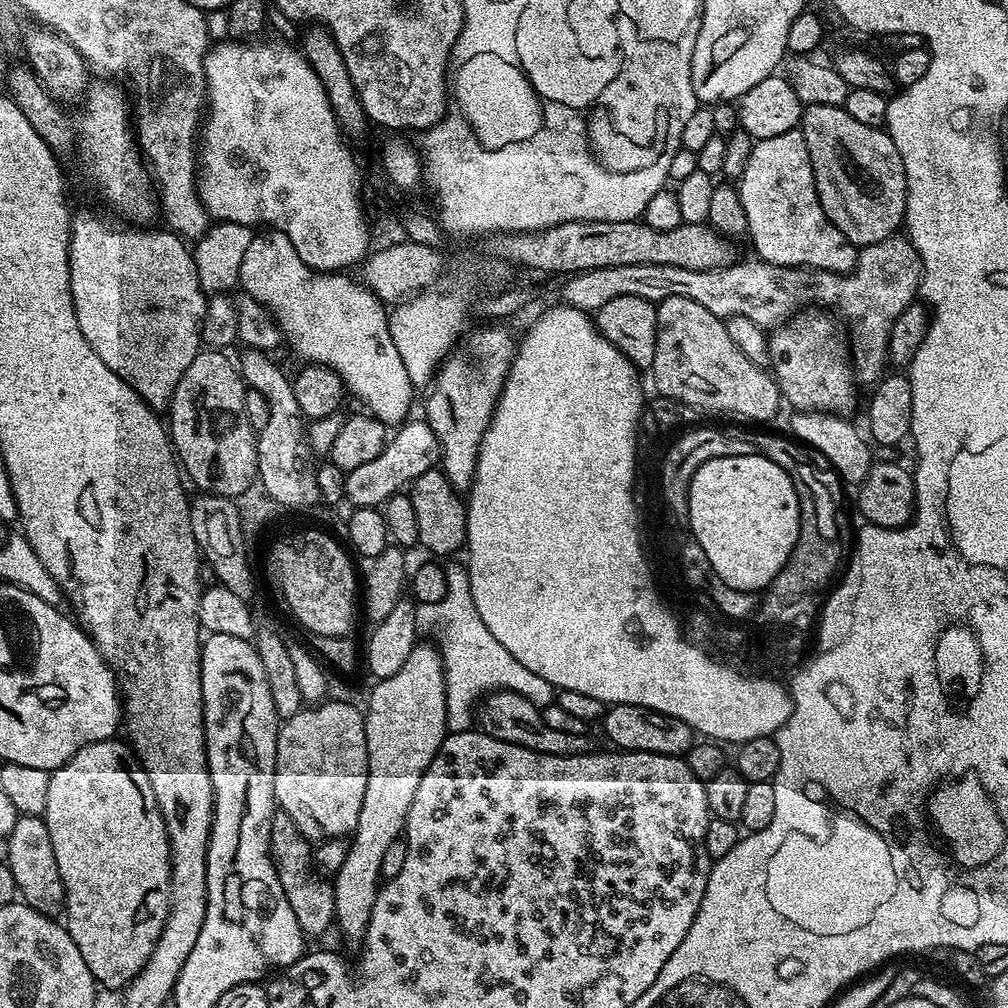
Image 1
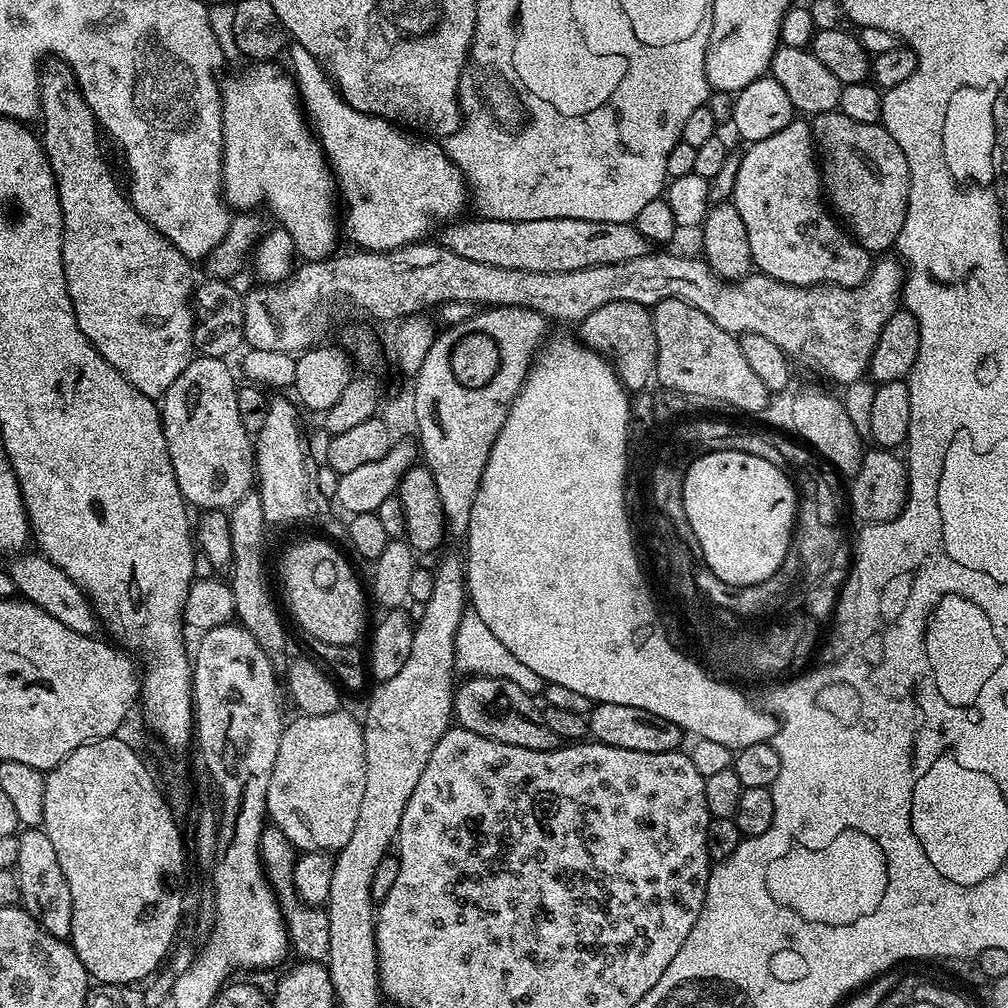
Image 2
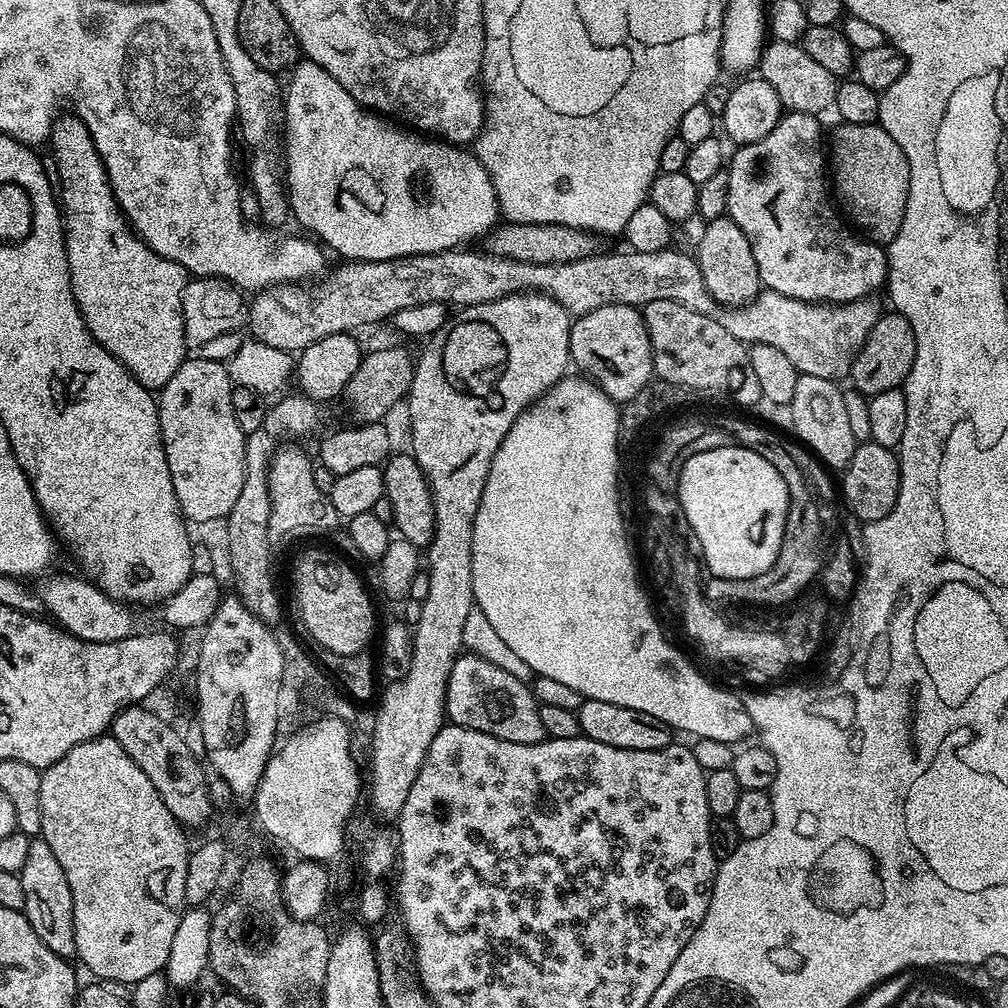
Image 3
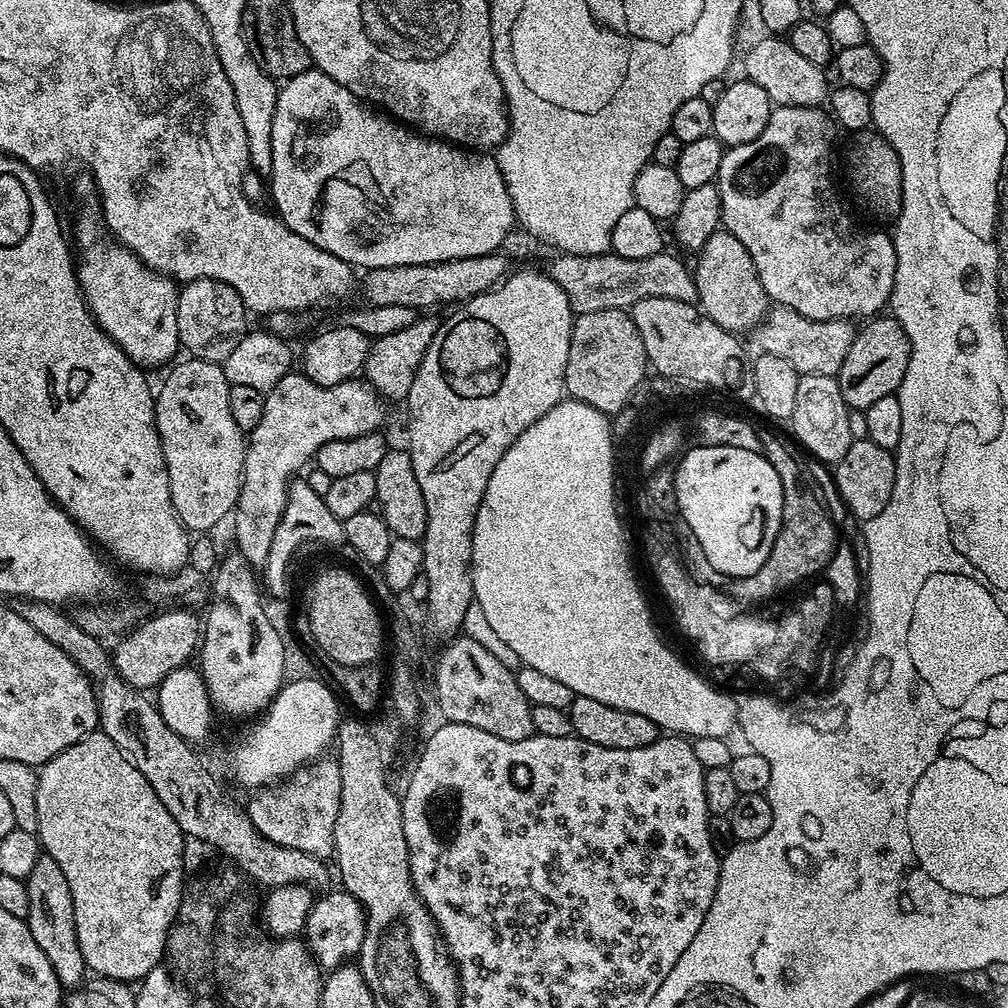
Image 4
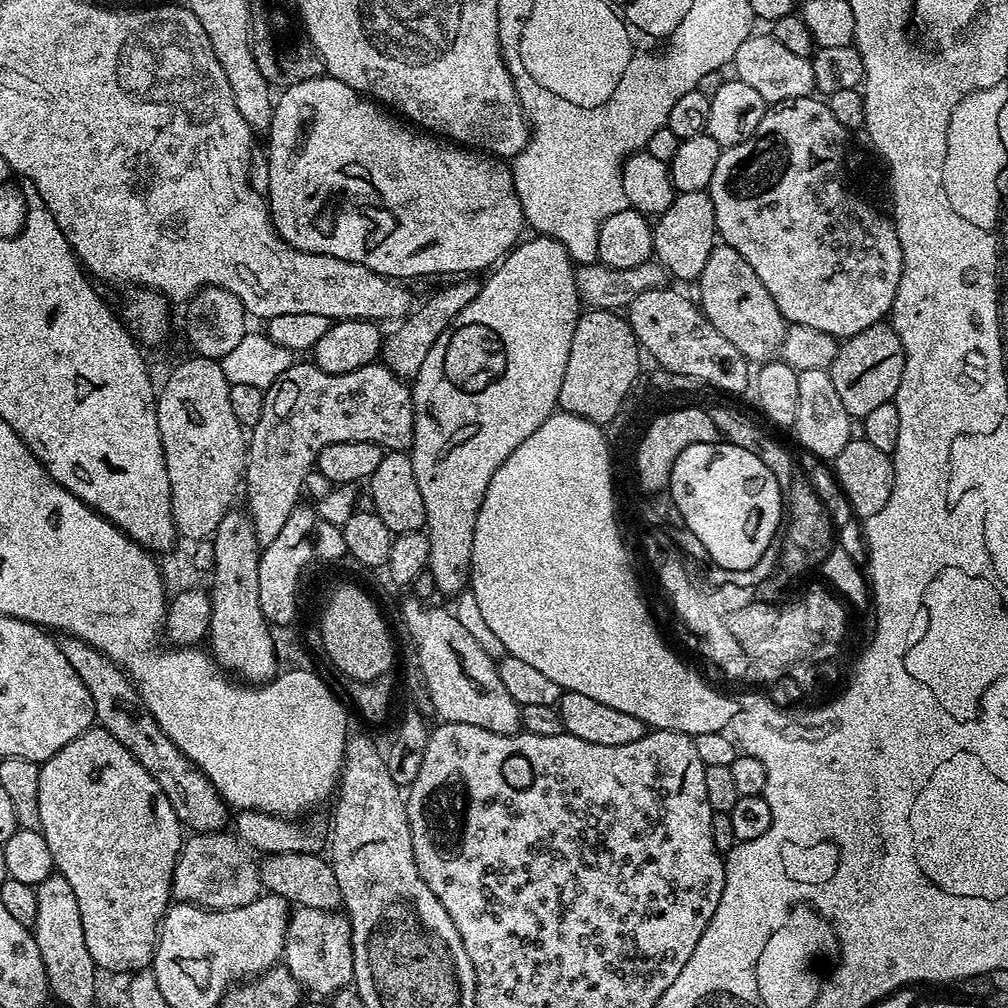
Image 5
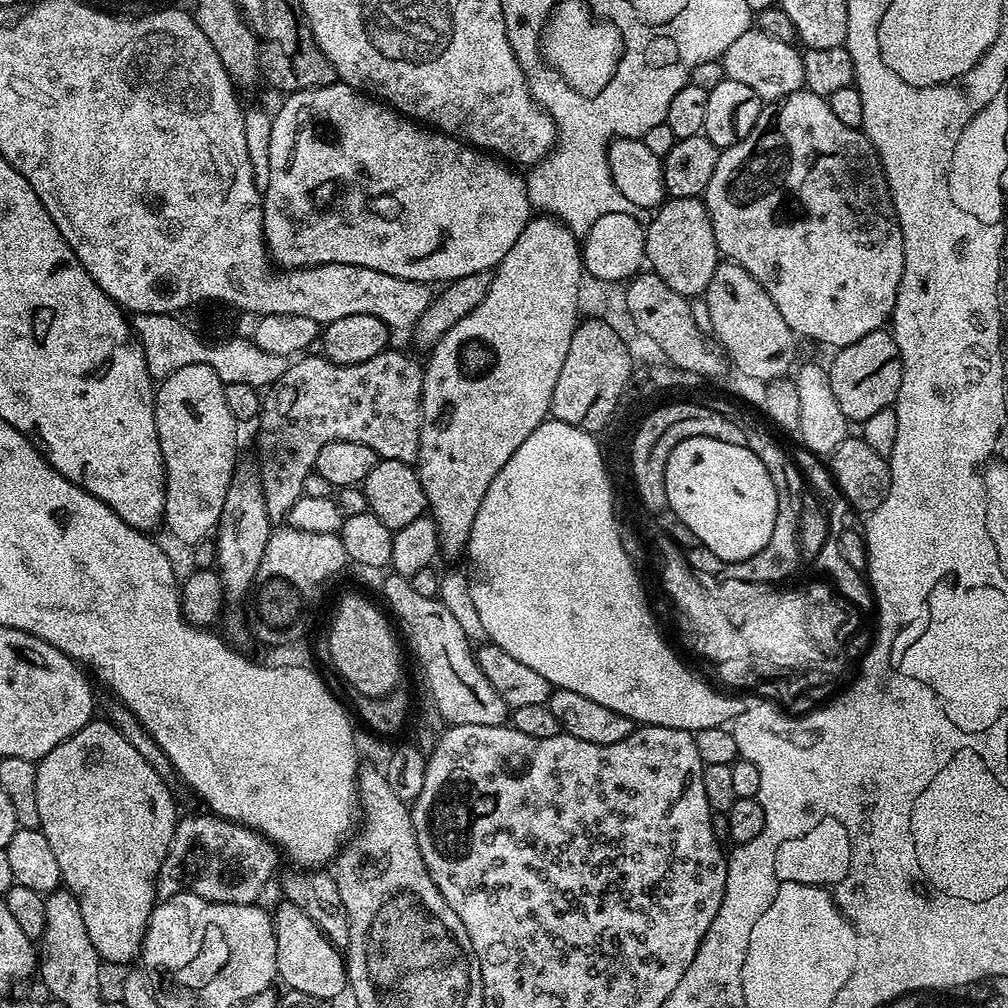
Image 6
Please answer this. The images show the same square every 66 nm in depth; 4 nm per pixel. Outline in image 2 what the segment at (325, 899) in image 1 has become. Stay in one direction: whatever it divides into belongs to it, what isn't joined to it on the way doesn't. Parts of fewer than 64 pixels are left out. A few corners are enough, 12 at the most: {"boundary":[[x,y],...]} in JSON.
{"boundary":[[265,826],[260,858],[288,927],[304,960],[330,950],[330,918],[296,892],[298,850]]}

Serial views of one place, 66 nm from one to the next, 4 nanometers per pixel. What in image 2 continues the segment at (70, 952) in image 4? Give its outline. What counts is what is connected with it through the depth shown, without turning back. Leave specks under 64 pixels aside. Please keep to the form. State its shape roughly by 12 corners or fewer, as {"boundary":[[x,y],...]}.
{"boundary":[[43,827],[19,833],[24,911],[70,937],[70,886]]}

